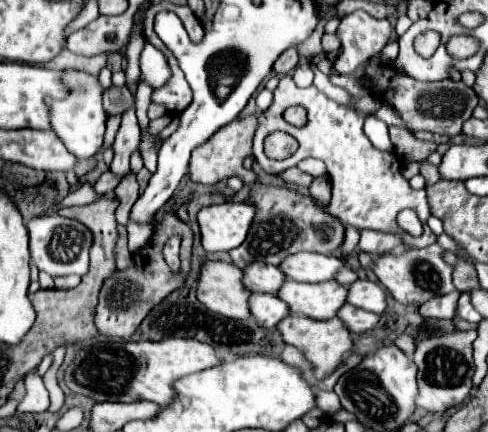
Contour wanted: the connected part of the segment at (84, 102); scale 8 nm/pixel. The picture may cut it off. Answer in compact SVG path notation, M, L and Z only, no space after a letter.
M64 69L62 83L68 87L68 93L64 99L52 99L48 97L48 111L50 111L50 123L52 131L60 137L60 141L66 145L66 149L76 155L78 159L92 157L104 139L104 127L106 127L106 111L102 107L102 85L96 75L90 75L80 69Z

